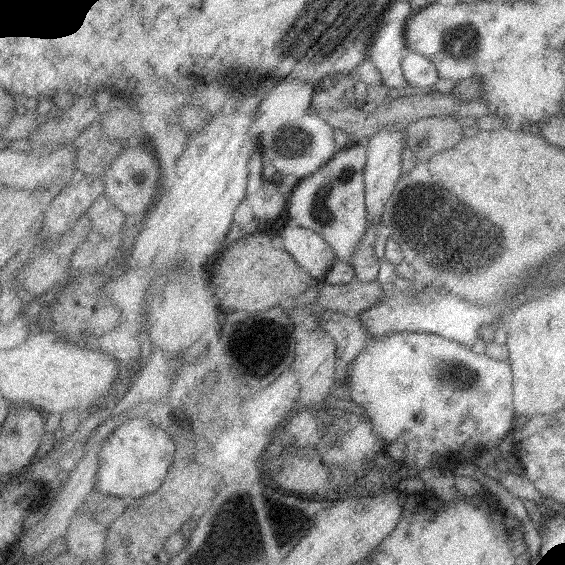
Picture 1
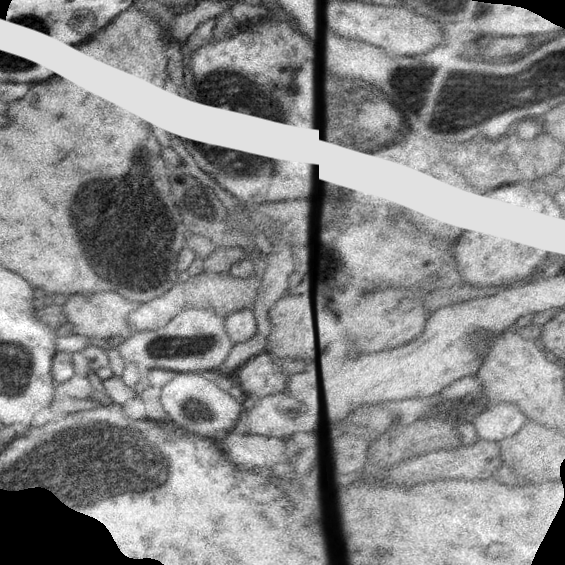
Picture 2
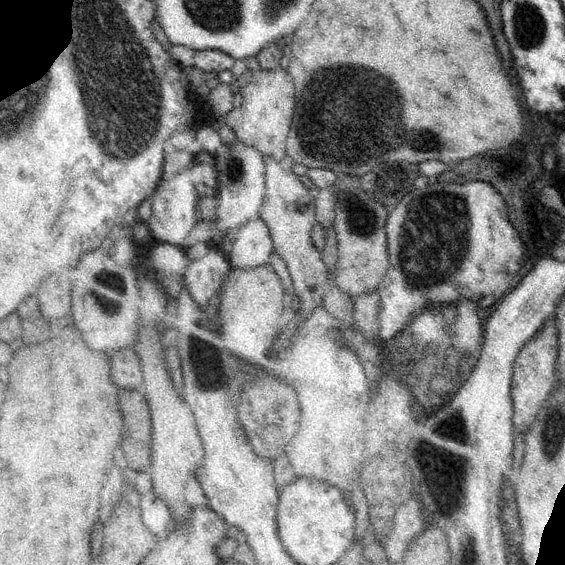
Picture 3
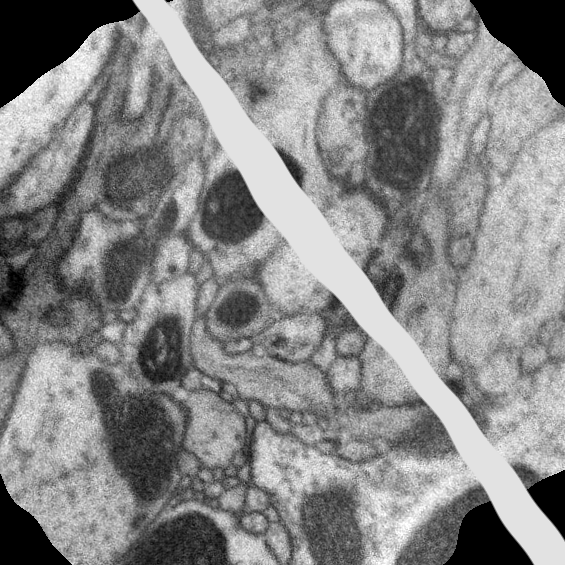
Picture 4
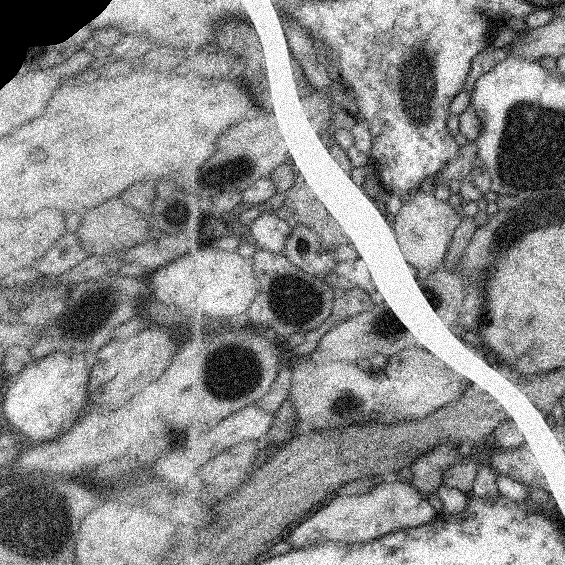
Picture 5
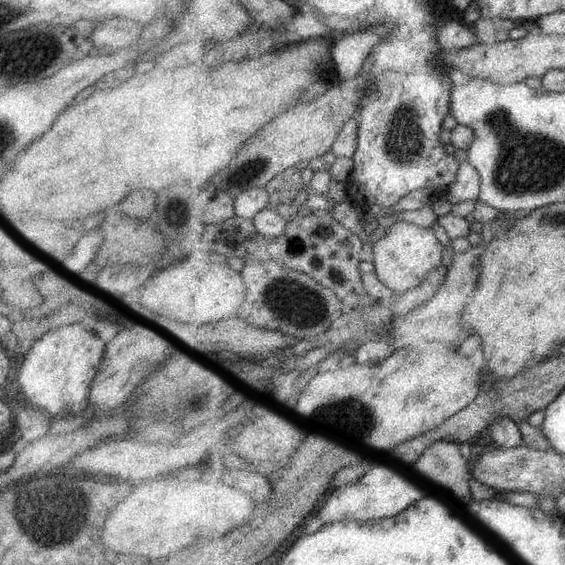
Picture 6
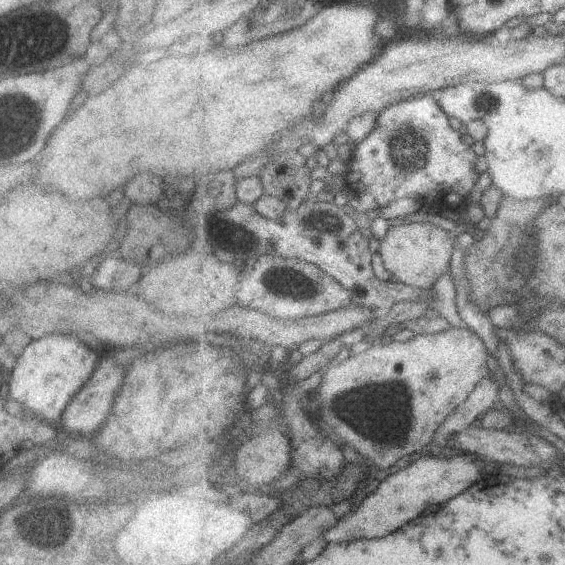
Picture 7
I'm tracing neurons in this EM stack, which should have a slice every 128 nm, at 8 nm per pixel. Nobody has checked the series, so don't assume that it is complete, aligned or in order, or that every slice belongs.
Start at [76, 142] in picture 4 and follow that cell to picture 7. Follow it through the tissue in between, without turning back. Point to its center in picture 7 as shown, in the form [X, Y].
[400, 499]

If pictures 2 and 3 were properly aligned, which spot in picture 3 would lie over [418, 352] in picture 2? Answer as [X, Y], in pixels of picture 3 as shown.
[223, 435]

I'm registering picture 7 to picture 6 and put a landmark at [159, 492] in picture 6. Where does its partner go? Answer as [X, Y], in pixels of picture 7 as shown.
[148, 508]

